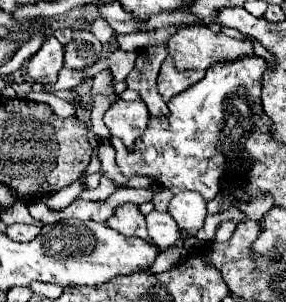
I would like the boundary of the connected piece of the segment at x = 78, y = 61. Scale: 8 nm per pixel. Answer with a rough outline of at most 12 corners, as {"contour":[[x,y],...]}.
{"contour":[[75,30],[65,68],[83,70],[101,58],[101,42]]}

